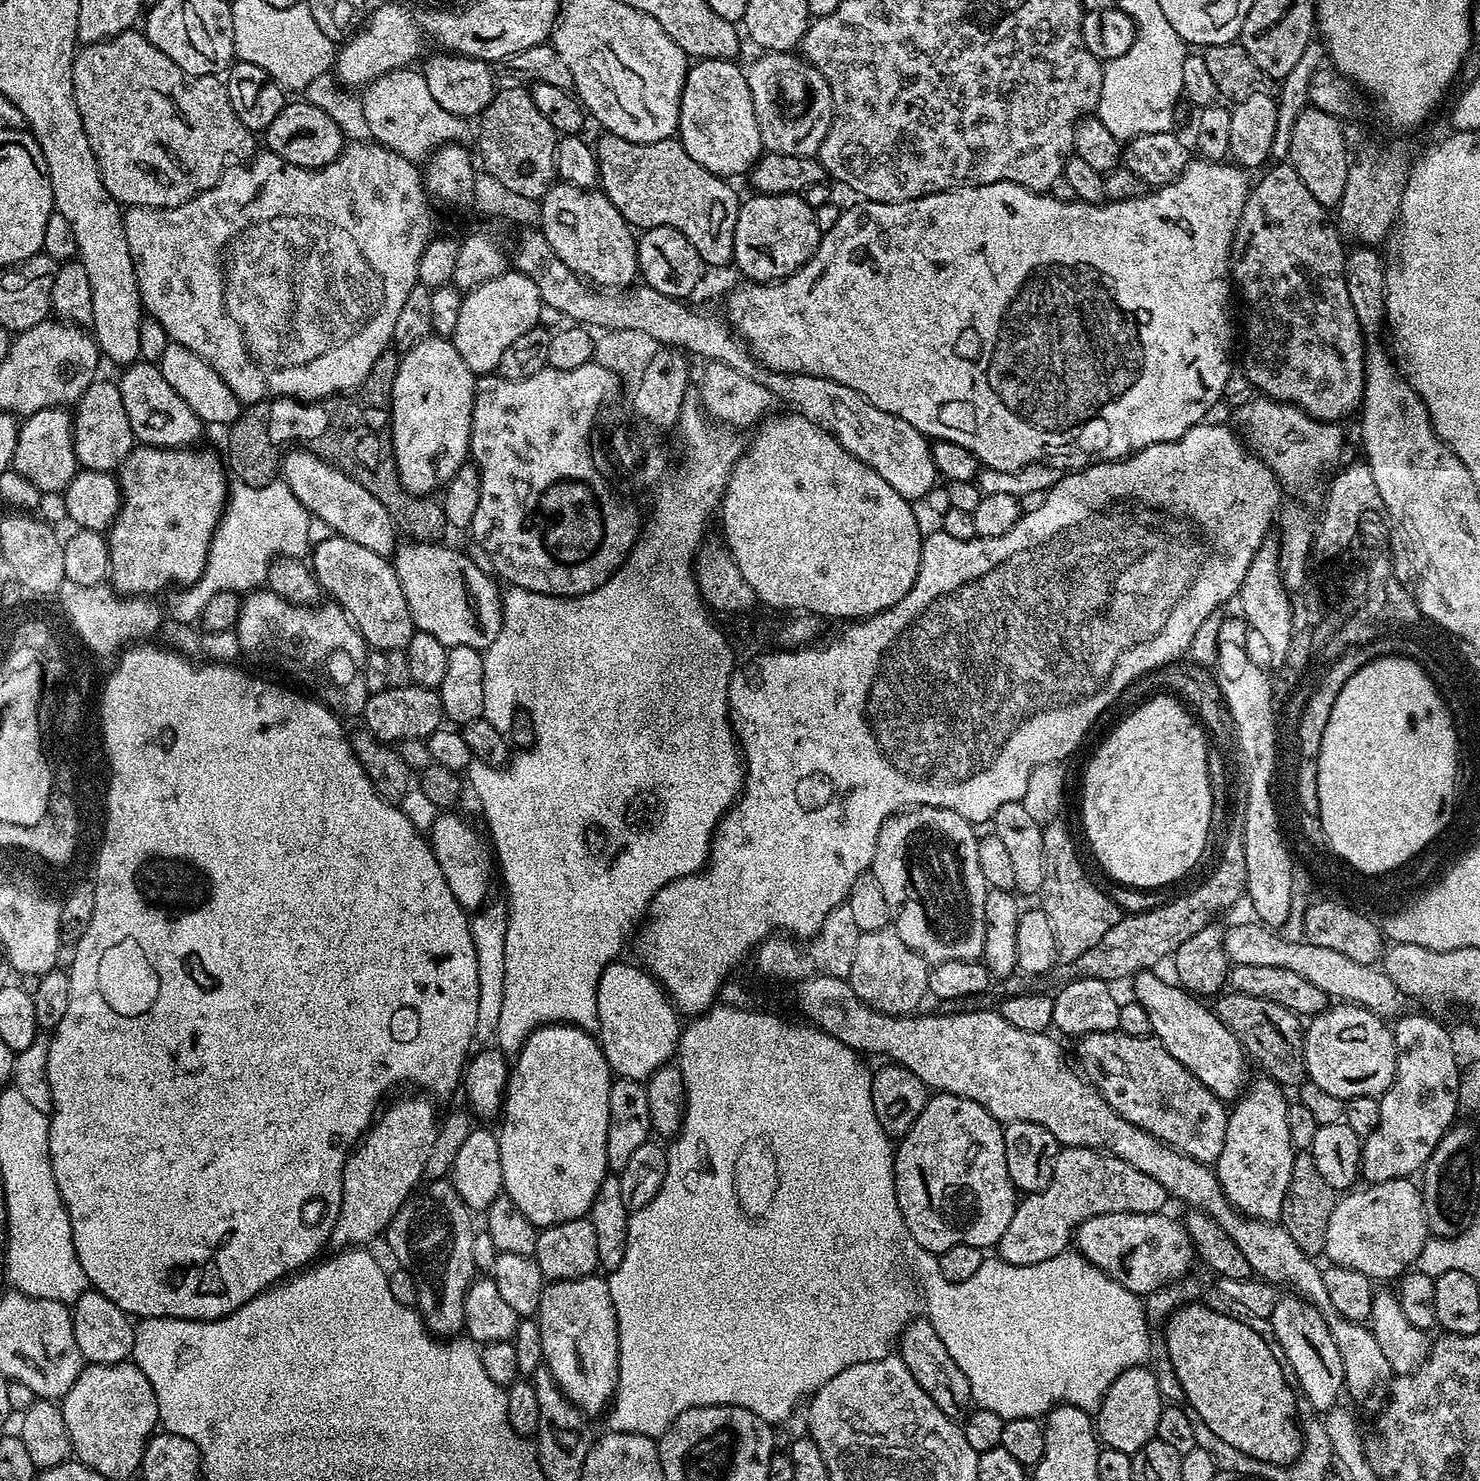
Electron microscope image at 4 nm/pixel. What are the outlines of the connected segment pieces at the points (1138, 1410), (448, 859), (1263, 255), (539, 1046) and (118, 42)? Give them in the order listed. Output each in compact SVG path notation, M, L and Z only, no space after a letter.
M1148 1366L1128 1368L1118 1374L1094 1416L1094 1427L1101 1445L1129 1454L1137 1452L1154 1439L1161 1407L1160 1384Z
M456 814L437 815L432 824L430 829L432 852L446 878L446 886L450 886L450 894L454 894L454 898L465 910L476 910L489 899L492 872L494 876L494 860L485 837L483 835L480 837L462 817L452 815Z
M1276 162L1263 173L1260 181L1251 185L1248 198L1244 203L1244 210L1236 227L1236 237L1232 239L1232 262L1230 276L1238 289L1238 296L1244 299L1248 307L1248 345L1245 346L1244 364L1242 371L1247 376L1251 387L1257 393L1263 394L1269 400L1281 400L1283 404L1293 404L1306 415L1316 420L1329 422L1344 422L1344 419L1355 413L1361 407L1364 398L1364 357L1366 355L1365 333L1358 317L1354 314L1354 302L1350 302L1348 277L1346 275L1346 244L1342 239L1337 225L1328 217L1329 209L1321 205L1310 190L1306 182L1302 182L1298 170L1289 162Z
M546 1024L542 1028L535 1028L515 1057L508 1073L508 1090L504 1094L502 1119L499 1121L500 1128L498 1127L500 1153L502 1154L503 1195L512 1199L514 1206L518 1206L518 1210L522 1210L526 1218L530 1218L530 1222L536 1229L543 1230L562 1222L583 1220L587 1217L588 1211L592 1209L594 1194L598 1194L598 1186L602 1186L605 1176L610 1172L606 1158L606 1134L610 1122L610 1086L613 1079L614 1073L608 1067L608 1060L600 1049L597 1037L591 1032L585 1032L583 1028L576 1028L573 1024Z
M136 31L119 32L117 36L112 36L109 40L98 40L94 44L84 44L72 57L72 81L76 95L76 109L82 118L86 138L94 150L94 158L100 167L100 177L109 196L121 206L173 208L190 198L194 198L200 192L205 192L214 187L220 181L220 176L226 165L233 159L231 156L239 148L247 146L250 133L247 128L242 126L238 114L234 114L234 106L230 106L227 83L219 75L192 75L186 69L179 68L177 64L170 62L170 58L166 58L166 54L162 54L162 50L158 50L158 46L154 46L143 31Z

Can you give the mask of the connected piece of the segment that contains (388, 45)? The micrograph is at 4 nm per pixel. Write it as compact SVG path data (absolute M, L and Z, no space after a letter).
M384 4L381 8L374 9L372 17L370 16L371 12L360 31L341 47L345 47L341 52L339 49L334 56L336 80L352 90L358 90L354 88L362 87L367 80L379 81L388 72L394 72L397 68L415 65L415 60L421 59L420 51L424 48L424 36L420 33L420 24L406 9L399 8L396 4Z

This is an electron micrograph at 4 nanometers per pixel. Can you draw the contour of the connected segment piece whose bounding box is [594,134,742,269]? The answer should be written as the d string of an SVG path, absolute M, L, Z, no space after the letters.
M611 134L601 137L594 144L600 171L598 184L626 223L636 230L670 226L686 234L690 246L713 269L733 263L734 226L742 200L736 197L725 177L716 176L706 166L694 162L676 138L639 144Z

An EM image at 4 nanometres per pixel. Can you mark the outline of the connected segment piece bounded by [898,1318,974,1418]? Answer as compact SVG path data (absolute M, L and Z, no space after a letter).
M920 1318L901 1331L898 1337L898 1354L902 1362L906 1362L910 1374L914 1374L914 1382L918 1382L918 1386L922 1386L922 1390L926 1390L930 1398L934 1398L934 1406L938 1406L942 1414L960 1418L968 1407L973 1407L972 1387L966 1374L958 1370L954 1358L950 1358L950 1350L946 1350L942 1338L938 1338L938 1330L934 1330L928 1319Z

